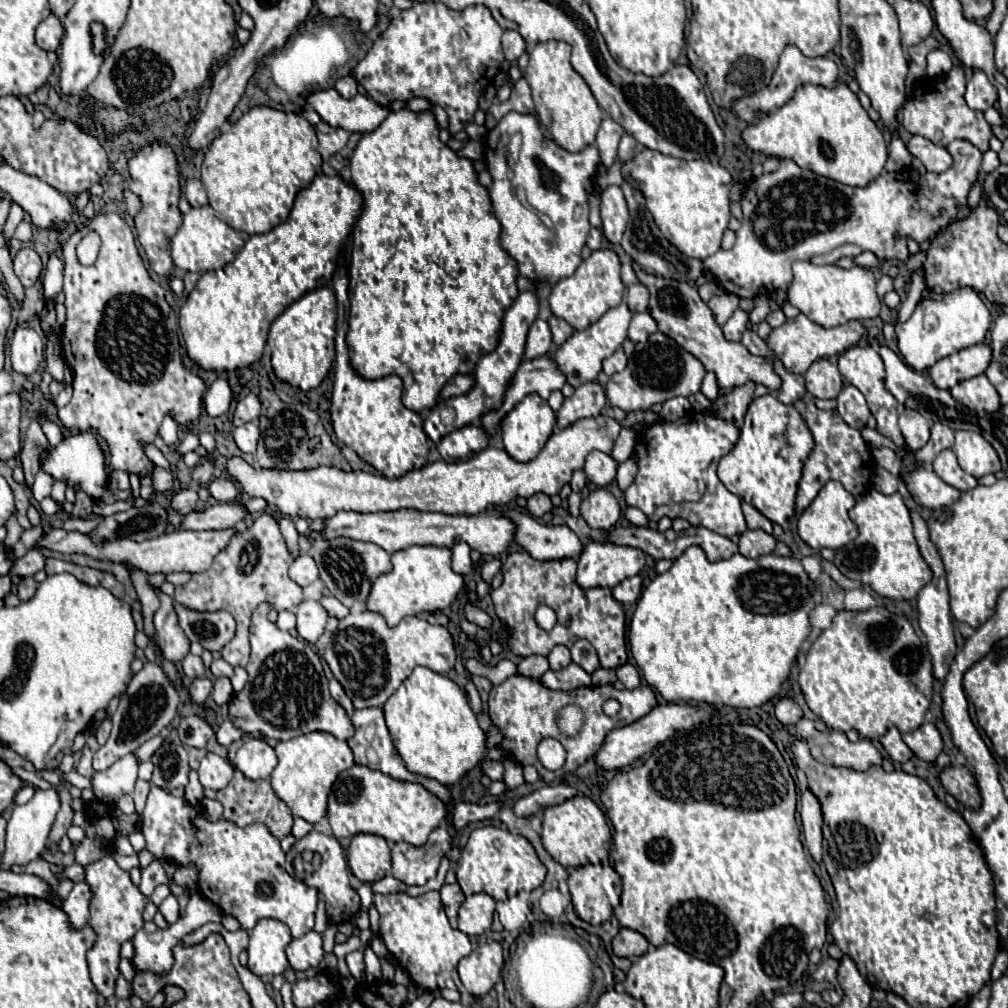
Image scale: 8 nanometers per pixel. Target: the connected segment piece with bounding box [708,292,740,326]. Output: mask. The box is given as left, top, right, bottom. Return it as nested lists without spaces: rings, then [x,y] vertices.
[[[726,292],[726,294],[720,294],[720,296],[712,296],[708,300],[708,306],[710,306],[716,322],[722,326],[732,316],[732,312],[738,308],[738,302],[740,302],[738,296],[732,296],[732,294]]]

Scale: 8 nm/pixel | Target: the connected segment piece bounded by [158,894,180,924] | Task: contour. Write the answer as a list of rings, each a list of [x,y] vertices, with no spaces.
[[[170,894],[162,904],[160,904],[160,908],[158,908],[162,914],[164,914],[164,918],[166,918],[166,922],[168,924],[174,924],[176,920],[178,920],[178,900]]]

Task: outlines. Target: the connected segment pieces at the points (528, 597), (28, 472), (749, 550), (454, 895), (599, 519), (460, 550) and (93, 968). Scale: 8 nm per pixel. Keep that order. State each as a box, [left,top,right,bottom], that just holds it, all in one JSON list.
[[490,552,628,668],[20,420,46,486],[738,530,776,558],[440,884,464,928],[580,488,620,530],[452,542,472,574],[86,856,148,998]]

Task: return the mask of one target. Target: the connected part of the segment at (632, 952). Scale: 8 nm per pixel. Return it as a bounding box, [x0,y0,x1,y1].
[612,928,648,958]

